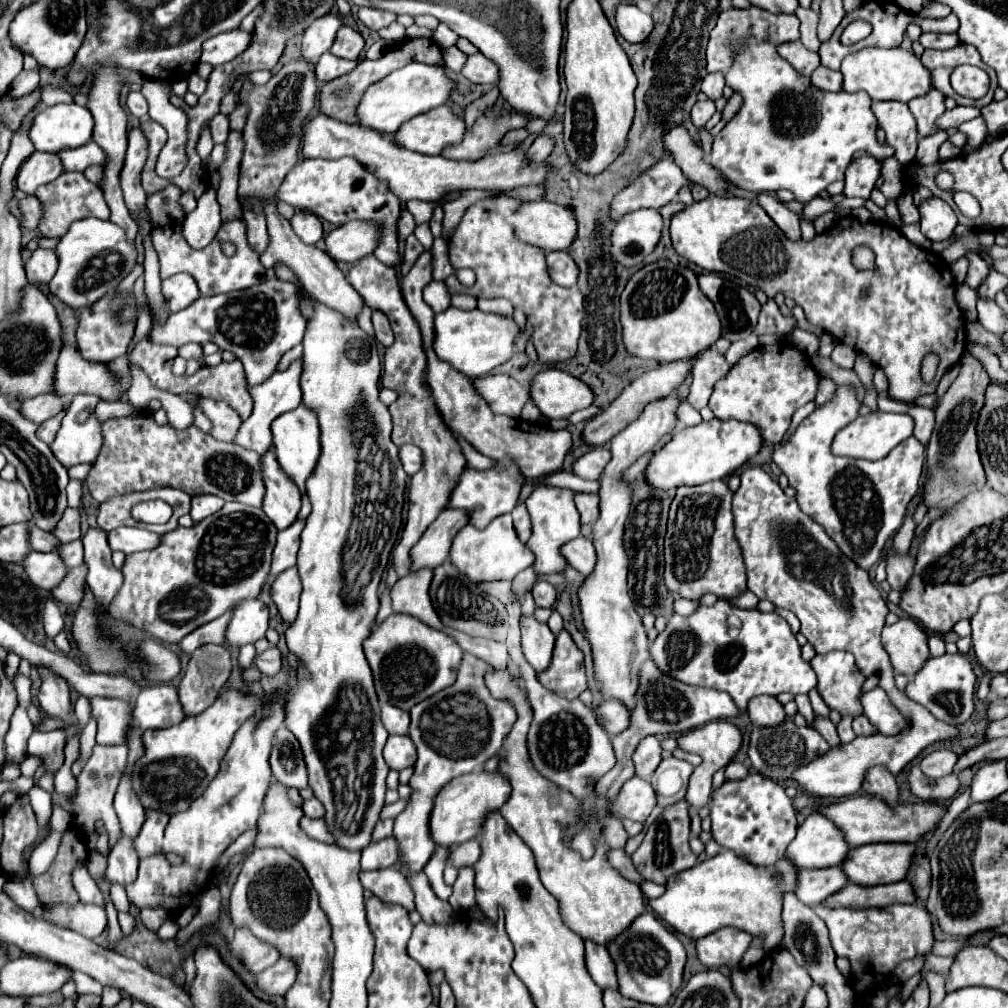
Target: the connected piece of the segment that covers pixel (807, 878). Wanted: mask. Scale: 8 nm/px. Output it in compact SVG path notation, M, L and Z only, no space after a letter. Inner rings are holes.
M842 867L802 869L798 873L796 897L802 903L814 907L818 903L824 903L834 893L838 893L844 885L848 885L848 877Z

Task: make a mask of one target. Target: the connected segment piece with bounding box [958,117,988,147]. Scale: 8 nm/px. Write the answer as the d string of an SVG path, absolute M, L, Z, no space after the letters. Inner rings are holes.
M976 117L976 119L968 121L968 123L962 123L962 125L958 127L958 131L962 131L962 133L968 135L968 147L974 147L974 145L982 143L982 139L984 139L986 133L988 133L988 131L986 131L986 123L984 123L982 117Z

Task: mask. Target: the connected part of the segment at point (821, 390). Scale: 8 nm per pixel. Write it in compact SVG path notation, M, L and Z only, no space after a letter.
M820 375L820 385L818 385L818 393L816 393L816 405L826 403L836 391L836 383L828 377L828 375Z

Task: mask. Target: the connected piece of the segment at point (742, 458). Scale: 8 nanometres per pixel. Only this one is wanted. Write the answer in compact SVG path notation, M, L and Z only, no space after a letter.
M710 419L700 425L686 427L674 435L674 439L660 449L646 467L646 479L656 489L672 489L682 485L700 485L716 479L730 477L750 457L754 457L764 445L762 431L752 423L736 419Z

